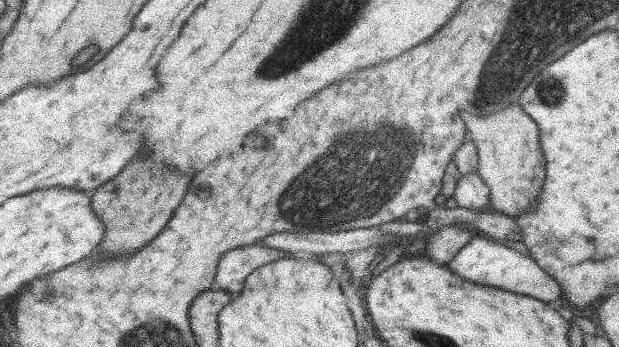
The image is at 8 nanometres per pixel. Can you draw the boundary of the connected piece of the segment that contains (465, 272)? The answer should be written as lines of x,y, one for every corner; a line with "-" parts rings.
476,234
459,252
448,262
447,266
453,273
464,280
493,286
500,290
523,294
539,301
550,303
562,299
560,284
550,274
535,262
503,243

